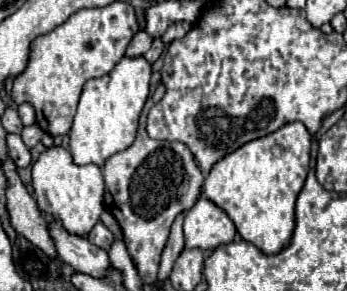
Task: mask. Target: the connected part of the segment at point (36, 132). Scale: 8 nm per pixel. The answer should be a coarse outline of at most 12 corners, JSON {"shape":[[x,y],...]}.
{"shape":[[37,125],[25,127],[21,139],[33,149],[45,133]]}

